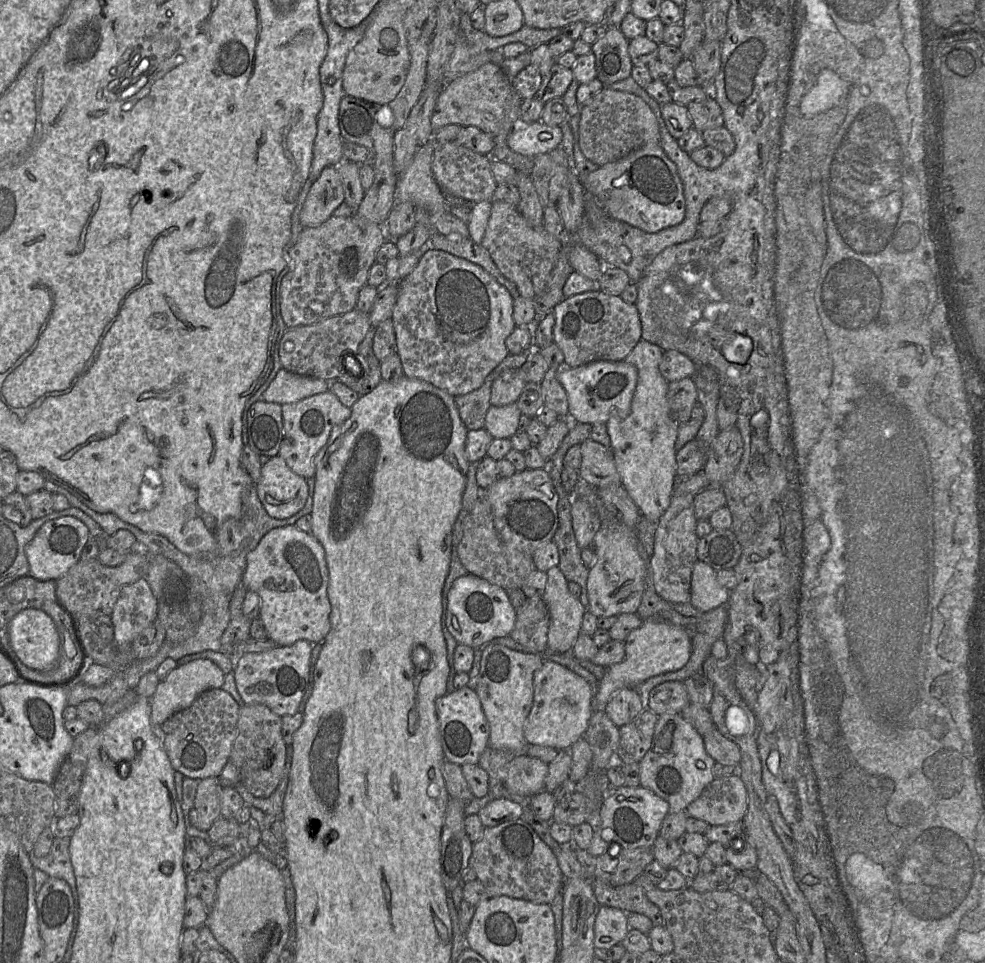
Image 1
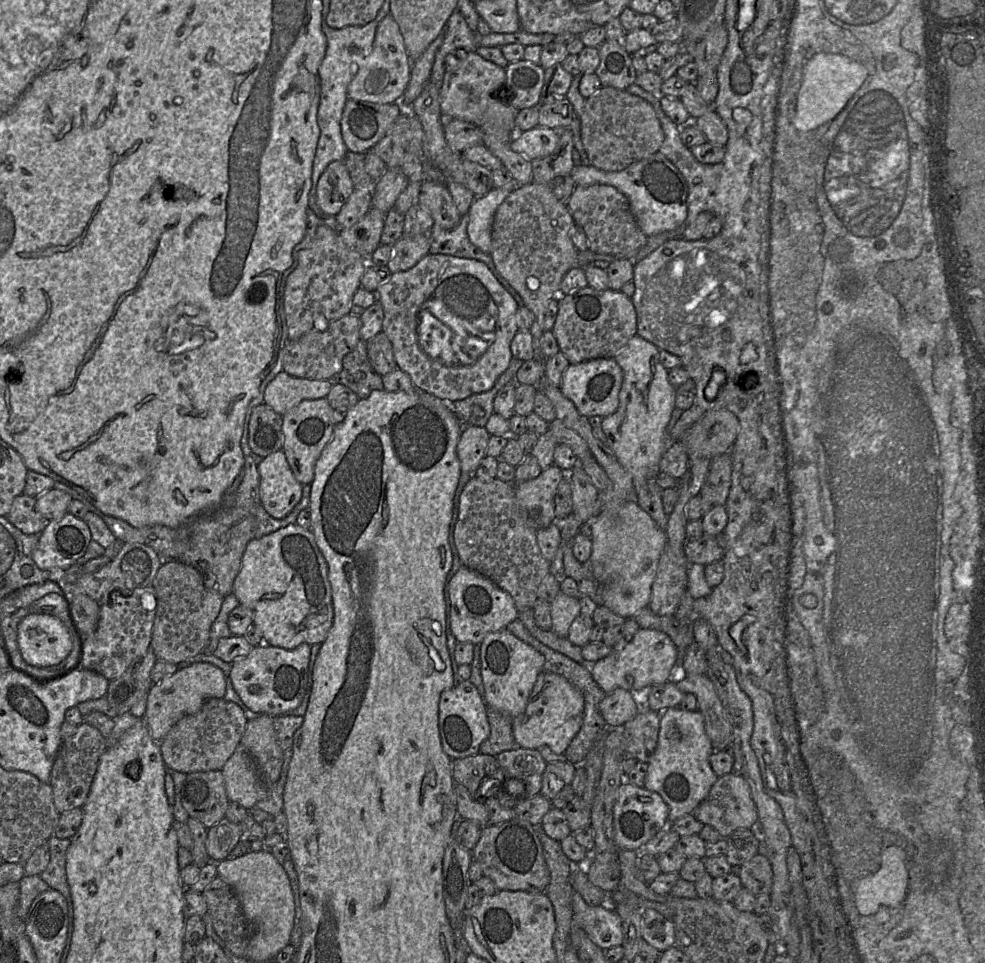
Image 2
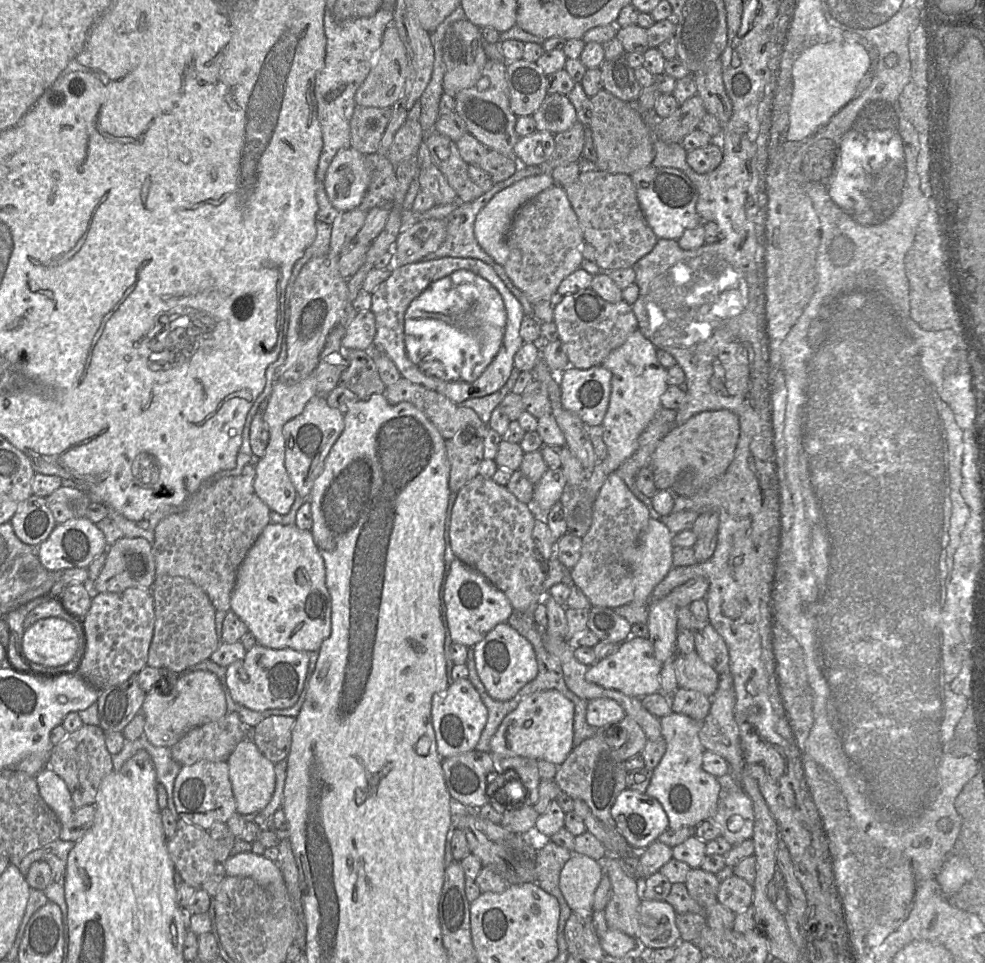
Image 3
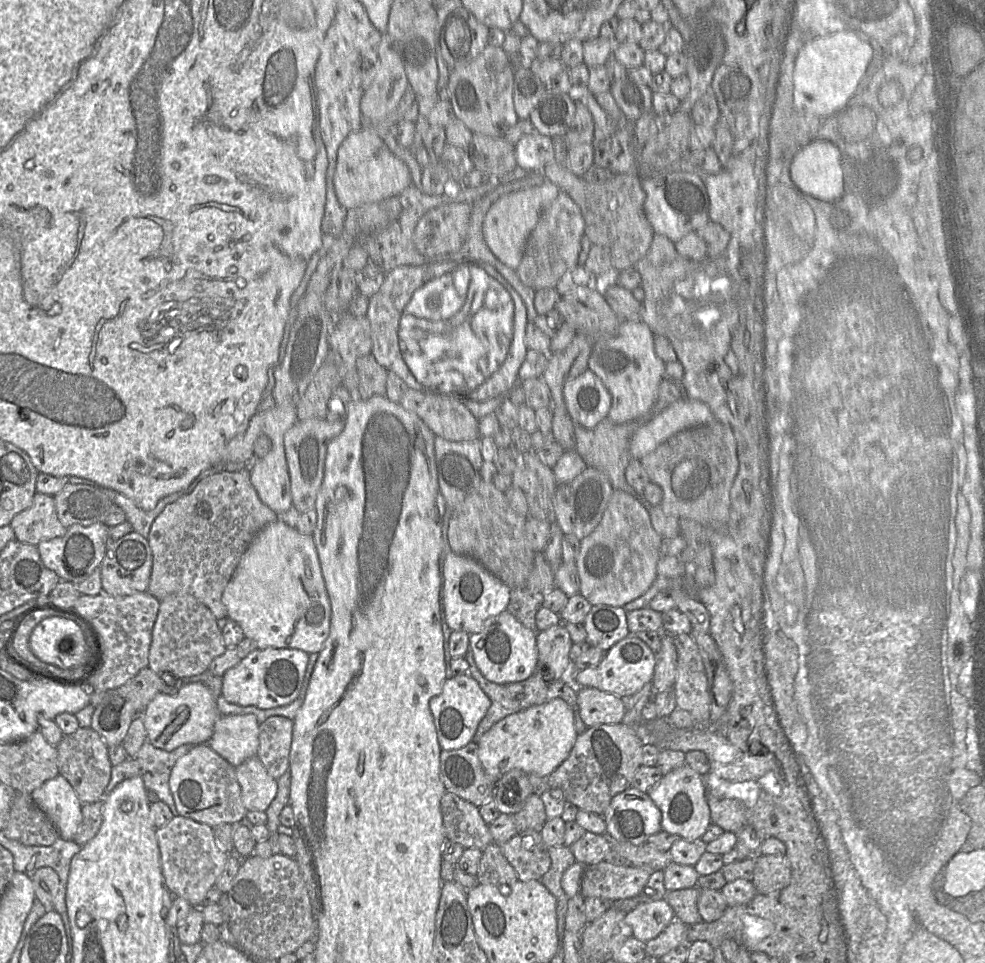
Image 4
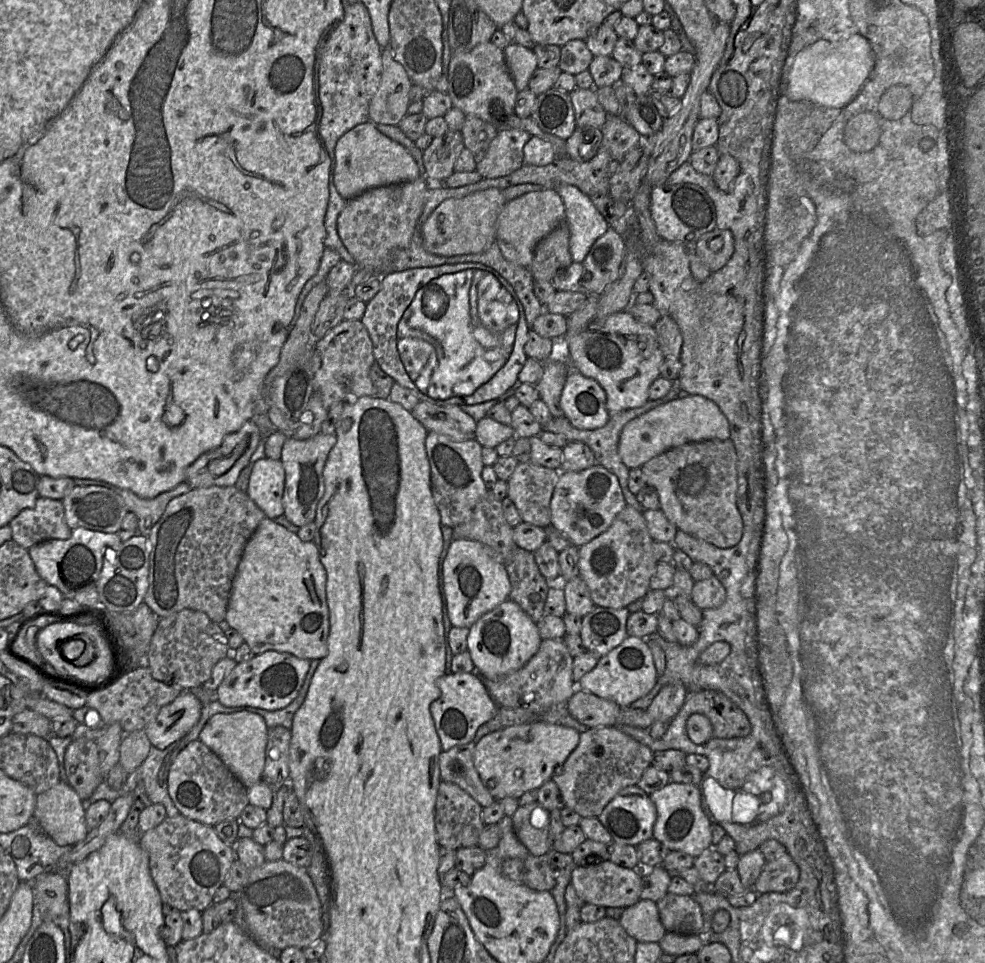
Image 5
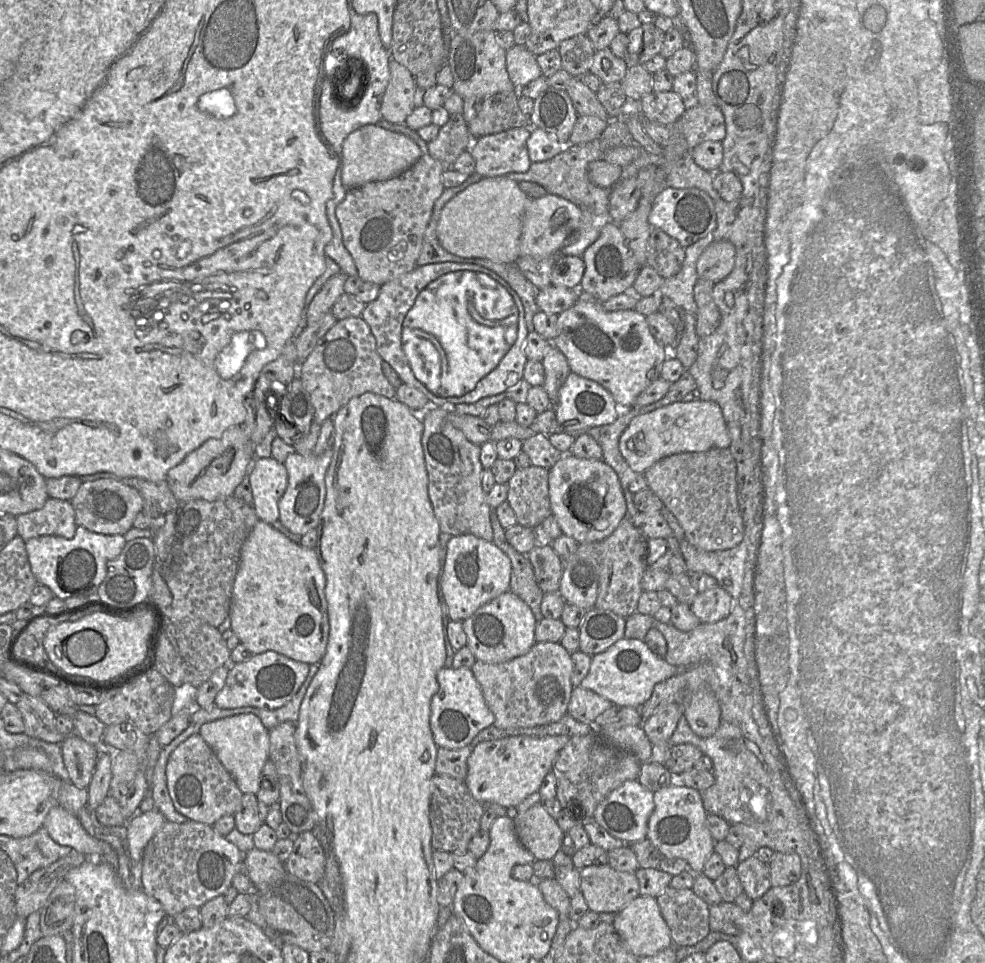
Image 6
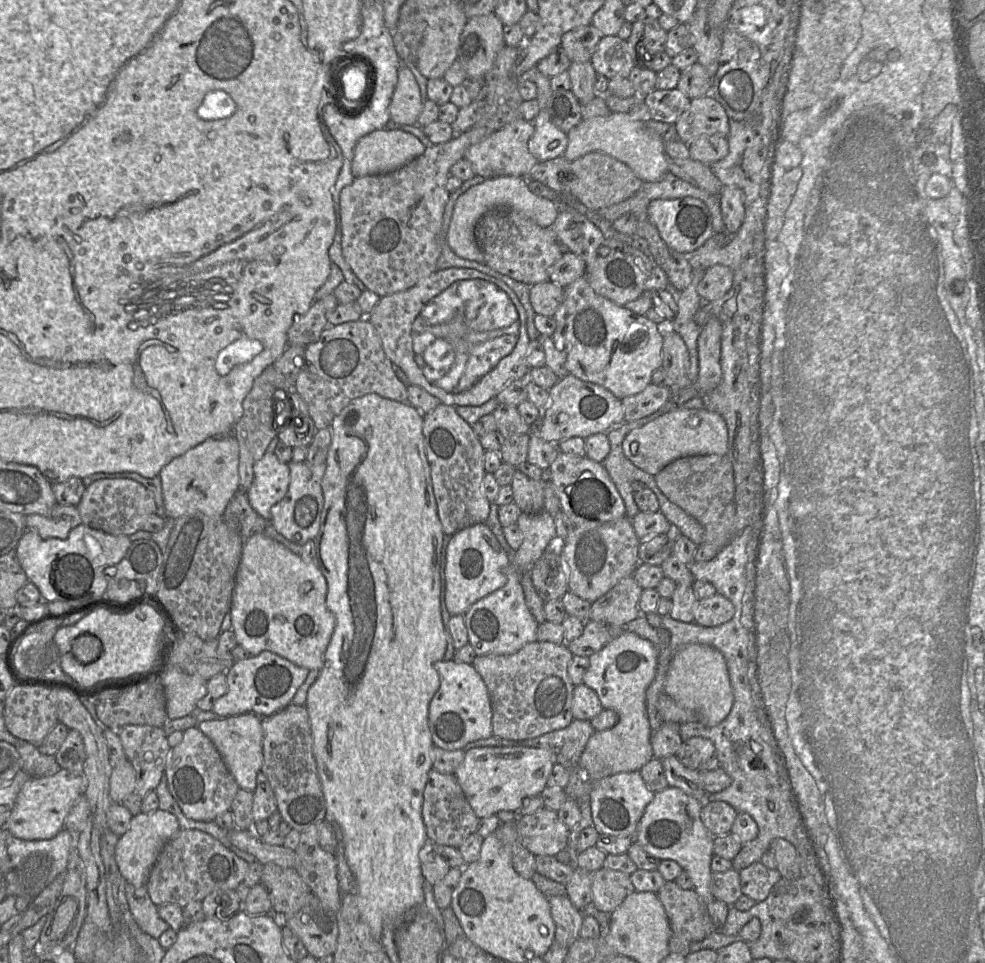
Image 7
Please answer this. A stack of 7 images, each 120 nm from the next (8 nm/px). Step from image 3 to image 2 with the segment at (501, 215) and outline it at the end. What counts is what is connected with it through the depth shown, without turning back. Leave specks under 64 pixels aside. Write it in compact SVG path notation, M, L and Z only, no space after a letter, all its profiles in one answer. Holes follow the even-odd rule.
M516 185L494 188L484 196L476 197L468 212L467 233L470 241L484 253L491 255L491 237L495 213L503 201L515 189Z

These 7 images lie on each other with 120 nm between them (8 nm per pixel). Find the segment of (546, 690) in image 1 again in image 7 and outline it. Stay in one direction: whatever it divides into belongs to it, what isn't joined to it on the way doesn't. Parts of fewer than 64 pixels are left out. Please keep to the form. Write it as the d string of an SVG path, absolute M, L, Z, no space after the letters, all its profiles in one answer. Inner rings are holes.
M481 747L465 752L462 764L454 773L471 808L481 819L499 811L519 812L526 799L541 796L556 755L548 749L529 747Z

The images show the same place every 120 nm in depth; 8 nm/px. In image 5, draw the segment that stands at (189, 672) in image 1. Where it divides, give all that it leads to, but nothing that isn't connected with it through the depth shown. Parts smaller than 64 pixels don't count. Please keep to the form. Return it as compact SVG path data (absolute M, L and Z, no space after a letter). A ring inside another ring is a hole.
M184 690L171 703L162 707L157 717L146 726L145 733L151 745L158 749L165 749L186 735L199 721L202 708L203 705L197 696Z

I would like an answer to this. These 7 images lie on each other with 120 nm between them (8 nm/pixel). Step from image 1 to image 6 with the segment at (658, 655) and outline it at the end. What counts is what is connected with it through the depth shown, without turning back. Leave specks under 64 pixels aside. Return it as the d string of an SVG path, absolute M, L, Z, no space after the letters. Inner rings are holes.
M622 638L606 651L591 656L589 672L580 687L593 691L613 705L639 708L651 697L656 684L678 674L681 670L655 655L644 641Z

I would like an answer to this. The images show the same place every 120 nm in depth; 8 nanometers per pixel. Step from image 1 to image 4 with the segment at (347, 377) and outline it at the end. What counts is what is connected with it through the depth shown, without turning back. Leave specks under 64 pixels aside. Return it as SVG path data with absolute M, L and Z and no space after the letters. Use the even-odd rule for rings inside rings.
M370 353L356 361L359 383L357 399L369 400L373 396L386 395L388 370L381 366Z

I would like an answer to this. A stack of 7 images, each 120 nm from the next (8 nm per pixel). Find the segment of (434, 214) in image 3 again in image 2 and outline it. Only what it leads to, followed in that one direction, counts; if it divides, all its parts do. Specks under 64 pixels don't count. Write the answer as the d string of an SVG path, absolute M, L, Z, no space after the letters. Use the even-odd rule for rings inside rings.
M468 213L461 216L459 224L452 230L444 230L434 224L430 232L431 245L429 253L445 254L483 262L488 266L501 285L512 295L517 304L524 306L520 295L496 269L492 256L489 253L484 253L472 244L468 237L467 226Z

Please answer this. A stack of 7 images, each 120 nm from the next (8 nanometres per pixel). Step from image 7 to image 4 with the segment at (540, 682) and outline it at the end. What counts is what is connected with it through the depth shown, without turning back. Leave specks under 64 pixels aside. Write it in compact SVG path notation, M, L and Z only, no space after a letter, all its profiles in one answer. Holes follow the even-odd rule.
M561 622L537 633L538 669L549 673L552 678L567 677L574 681L576 672L569 659L573 642Z

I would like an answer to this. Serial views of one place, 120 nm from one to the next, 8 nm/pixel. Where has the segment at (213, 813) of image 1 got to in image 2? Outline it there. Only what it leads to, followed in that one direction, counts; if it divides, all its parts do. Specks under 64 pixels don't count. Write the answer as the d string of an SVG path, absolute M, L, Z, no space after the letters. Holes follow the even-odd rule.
M202 771L189 773L181 790L181 802L189 817L200 821L209 829L225 818L229 804L225 781L221 771Z

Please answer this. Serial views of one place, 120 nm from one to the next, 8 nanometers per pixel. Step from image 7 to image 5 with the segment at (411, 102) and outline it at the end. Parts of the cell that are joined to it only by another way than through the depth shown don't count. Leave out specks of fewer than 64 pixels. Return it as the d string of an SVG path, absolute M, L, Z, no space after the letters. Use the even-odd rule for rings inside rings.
M389 47L382 50L382 64L381 82L369 104L369 119L375 124L398 125L408 115L409 92L413 83L404 67L394 59Z

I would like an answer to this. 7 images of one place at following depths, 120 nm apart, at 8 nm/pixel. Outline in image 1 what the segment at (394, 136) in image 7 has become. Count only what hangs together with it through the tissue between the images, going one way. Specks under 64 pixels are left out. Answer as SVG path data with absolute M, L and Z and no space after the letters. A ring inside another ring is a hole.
M326 167L310 187L300 212L303 229L328 220L344 202L344 190L336 167Z

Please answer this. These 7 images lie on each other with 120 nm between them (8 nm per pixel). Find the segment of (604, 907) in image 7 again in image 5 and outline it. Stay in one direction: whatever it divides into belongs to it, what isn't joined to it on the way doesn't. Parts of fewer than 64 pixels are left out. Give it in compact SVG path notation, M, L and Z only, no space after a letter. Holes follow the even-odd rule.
M606 860L582 867L577 866L572 872L571 884L585 904L626 909L641 899L642 871L624 868Z

